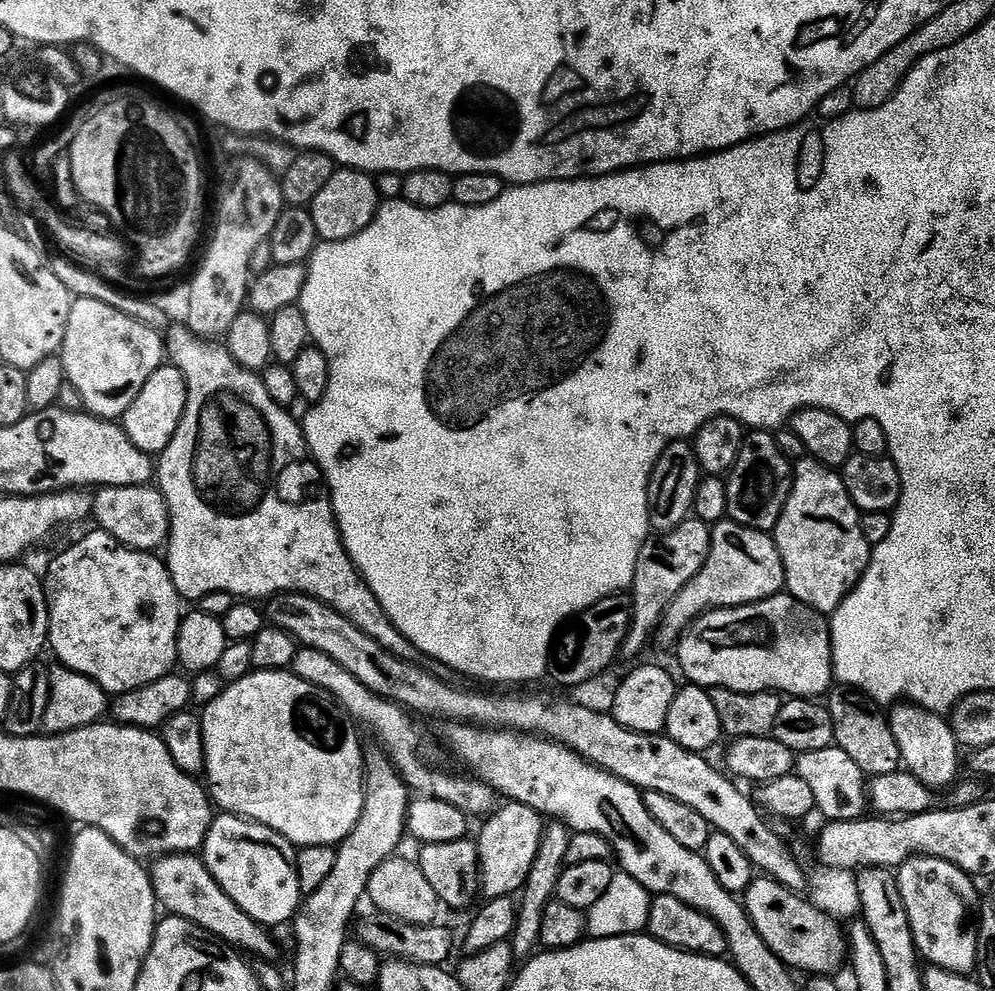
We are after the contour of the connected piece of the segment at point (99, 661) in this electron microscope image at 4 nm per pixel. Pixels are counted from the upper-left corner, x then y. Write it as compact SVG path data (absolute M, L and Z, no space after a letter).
M93 530L89 536L82 537L77 544L70 545L48 568L48 576L46 575L44 580L44 591L48 593L48 642L51 651L56 651L56 656L60 659L57 661L63 667L90 678L99 688L109 694L138 690L158 678L169 675L177 667L176 639L182 619L182 611L180 612L182 598L174 586L172 576L168 573L167 563L161 557L159 560L158 557L159 555L151 552L137 552L134 548L125 548L110 533Z

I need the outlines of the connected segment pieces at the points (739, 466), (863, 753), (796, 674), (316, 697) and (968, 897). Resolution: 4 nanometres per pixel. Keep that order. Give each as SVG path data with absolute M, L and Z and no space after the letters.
M752 430L745 435L738 462L734 462L732 471L726 477L728 485L727 519L738 522L750 530L769 534L775 533L778 518L790 498L794 479L793 461L778 450L775 435L768 430Z
M847 686L833 687L827 693L826 707L834 722L835 747L846 750L846 754L850 754L850 759L863 770L865 777L901 771L898 742L894 742L894 734L888 725L888 716L880 713L883 711L863 692L857 692L855 688Z
M787 594L737 608L717 608L705 612L688 625L684 635L679 637L679 644L681 670L688 675L691 683L709 690L729 688L735 692L774 692L788 698L820 698L834 684L829 617Z
M254 670L246 678L231 681L225 687L224 692L218 698L214 698L214 702L203 705L202 734L206 742L206 762L204 763L204 772L206 777L208 776L206 788L217 809L223 810L230 816L241 816L244 820L253 820L255 824L261 824L282 834L294 846L305 848L319 844L336 846L354 830L363 808L363 774L366 752L364 748L360 749L359 734L361 733L357 725L349 719L344 709L321 688L316 688L310 682L298 678L290 670L278 672Z
M914 856L895 873L921 961L947 972L968 974L976 966L978 903L973 877L945 860Z

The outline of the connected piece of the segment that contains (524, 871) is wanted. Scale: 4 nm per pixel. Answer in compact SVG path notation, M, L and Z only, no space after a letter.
M504 802L497 807L491 816L483 821L484 829L480 832L478 839L478 851L480 862L478 865L478 888L483 894L485 901L503 896L512 896L519 893L528 882L528 875L534 866L534 858L538 858L538 846L544 833L546 824L540 813L534 811L530 806L522 806L515 802Z

